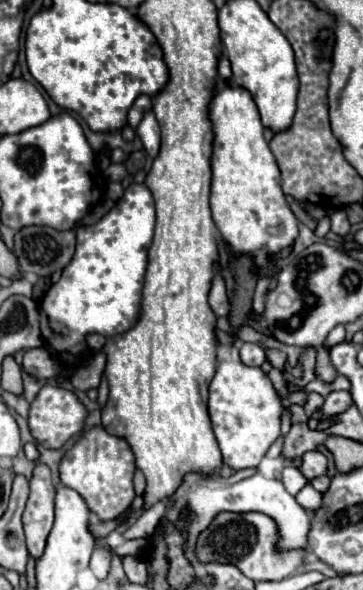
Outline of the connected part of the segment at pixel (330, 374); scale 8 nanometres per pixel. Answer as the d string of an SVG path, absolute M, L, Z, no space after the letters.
M330 361L330 363L316 363L314 373L316 373L316 377L322 379L324 383L332 383L332 381L336 379L336 375L338 375L336 369L334 369L334 365L332 365L332 361Z

